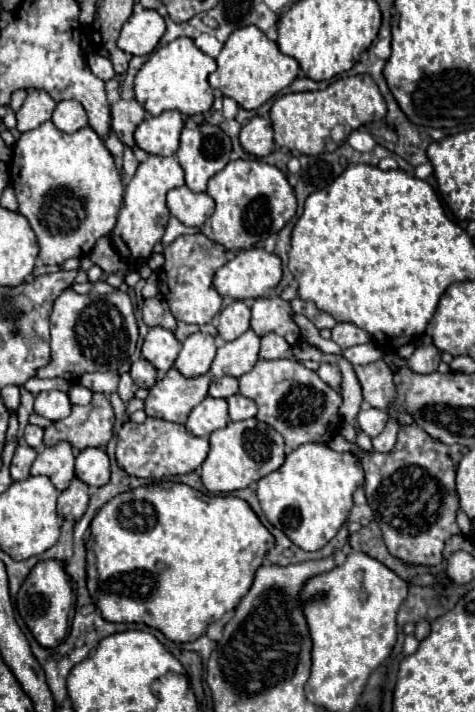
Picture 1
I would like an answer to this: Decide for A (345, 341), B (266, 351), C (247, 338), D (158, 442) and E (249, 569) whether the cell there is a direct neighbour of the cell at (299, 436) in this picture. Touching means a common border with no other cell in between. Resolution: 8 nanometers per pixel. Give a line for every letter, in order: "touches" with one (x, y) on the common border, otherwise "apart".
A: apart
B: touches (276, 359)
C: touches (250, 369)
D: apart
E: apart

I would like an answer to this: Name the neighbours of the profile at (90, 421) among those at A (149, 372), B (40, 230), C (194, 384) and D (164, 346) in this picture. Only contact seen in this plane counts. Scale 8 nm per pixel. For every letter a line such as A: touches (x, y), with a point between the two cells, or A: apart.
A: apart
B: apart
C: apart
D: apart

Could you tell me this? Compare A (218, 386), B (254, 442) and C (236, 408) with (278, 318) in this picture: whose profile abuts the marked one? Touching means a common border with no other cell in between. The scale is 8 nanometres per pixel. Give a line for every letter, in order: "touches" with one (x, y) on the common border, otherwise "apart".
A: apart
B: apart
C: apart

